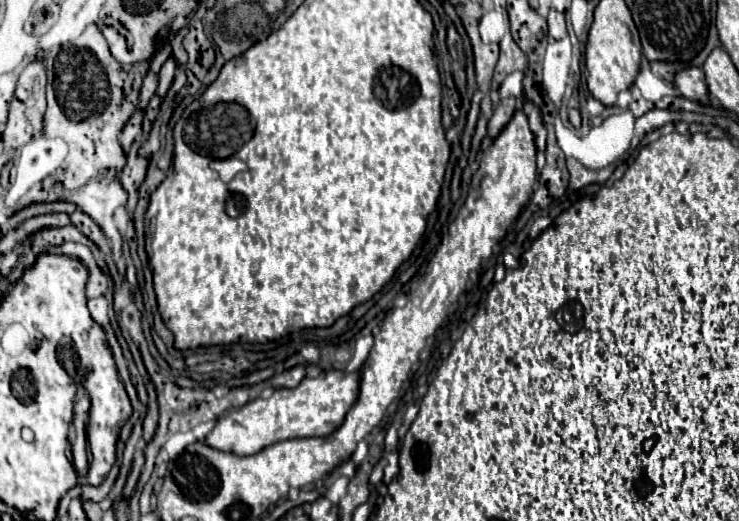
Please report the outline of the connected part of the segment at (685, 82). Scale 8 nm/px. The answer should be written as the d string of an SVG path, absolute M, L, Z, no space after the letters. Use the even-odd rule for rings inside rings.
M687 68L687 70L677 72L675 86L687 100L695 100L695 102L701 102L701 104L711 102L711 98L707 96L709 90L707 90L707 84L705 84L705 74L699 68Z

